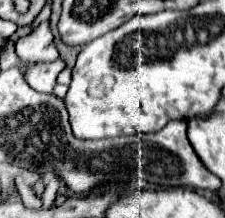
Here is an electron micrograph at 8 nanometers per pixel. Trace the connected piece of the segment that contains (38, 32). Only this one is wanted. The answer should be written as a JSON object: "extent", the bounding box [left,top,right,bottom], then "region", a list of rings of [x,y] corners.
{"extent":[16,21,58,61],"region":[[[50,21],[36,25],[28,35],[16,41],[16,55],[22,61],[40,61],[40,59],[58,59],[58,49],[54,45],[54,35]]]}

